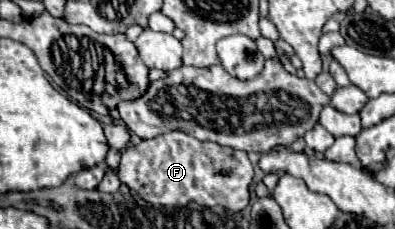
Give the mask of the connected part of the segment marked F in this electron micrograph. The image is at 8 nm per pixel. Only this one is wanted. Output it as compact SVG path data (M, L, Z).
M171 131L127 147L121 155L117 175L123 185L153 205L185 207L195 201L203 207L221 205L229 211L241 211L249 205L253 165L245 151L197 141L183 131Z

